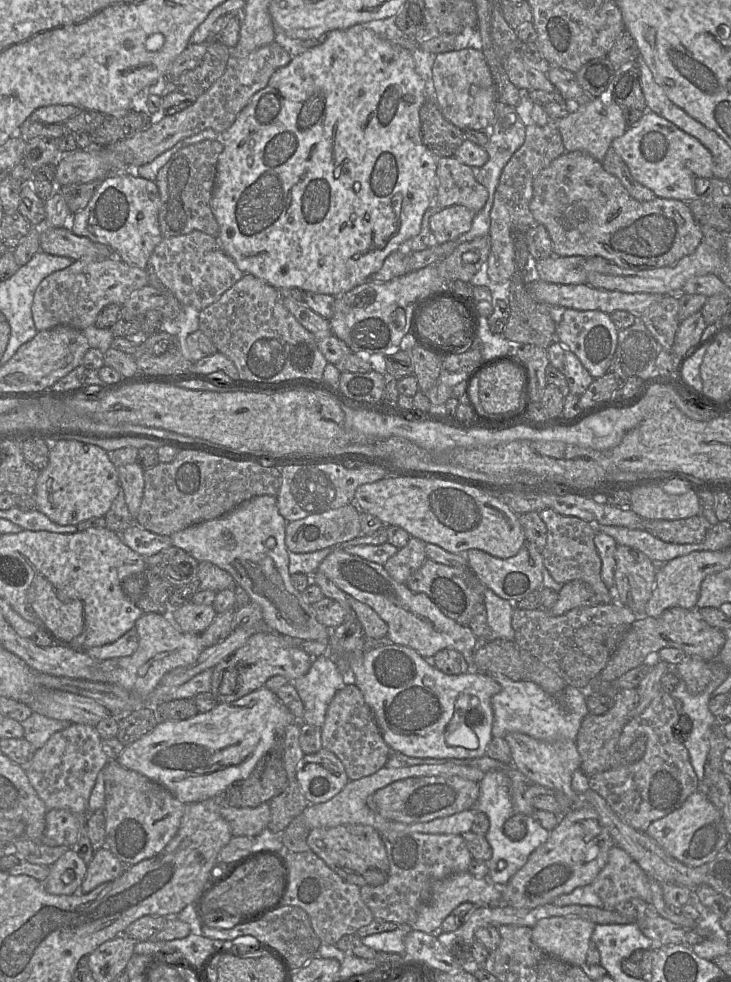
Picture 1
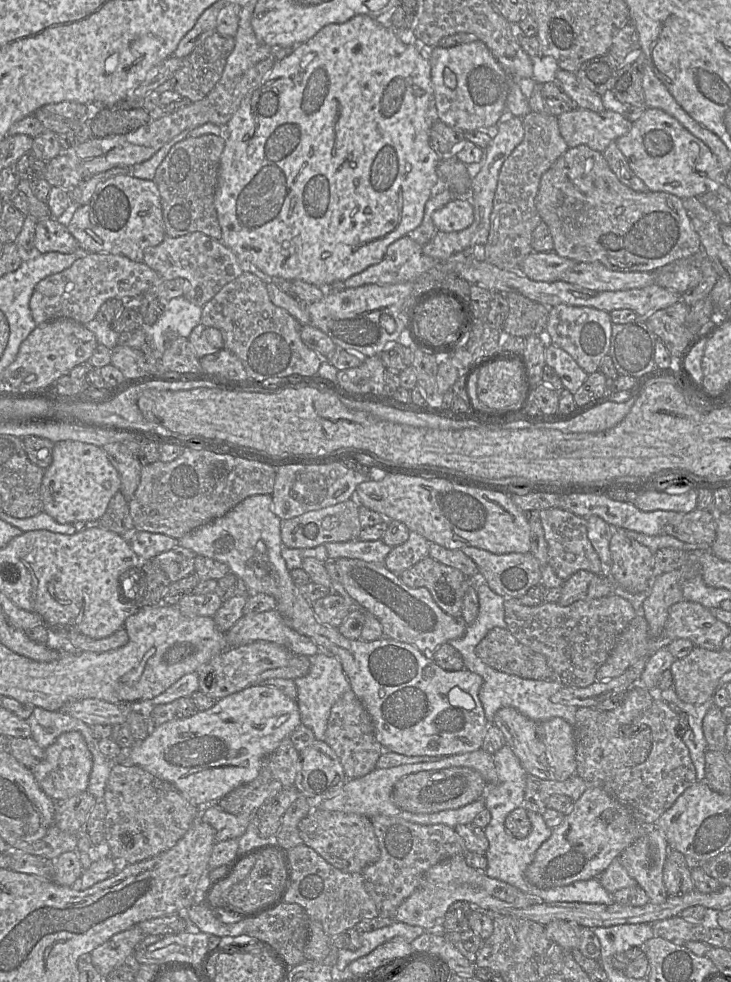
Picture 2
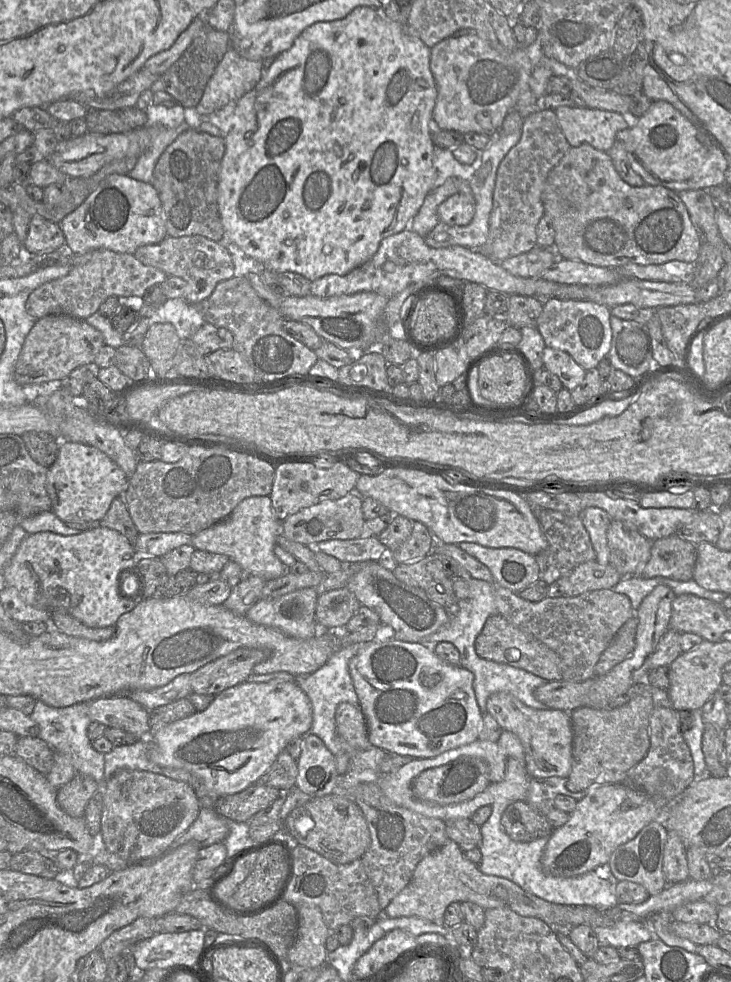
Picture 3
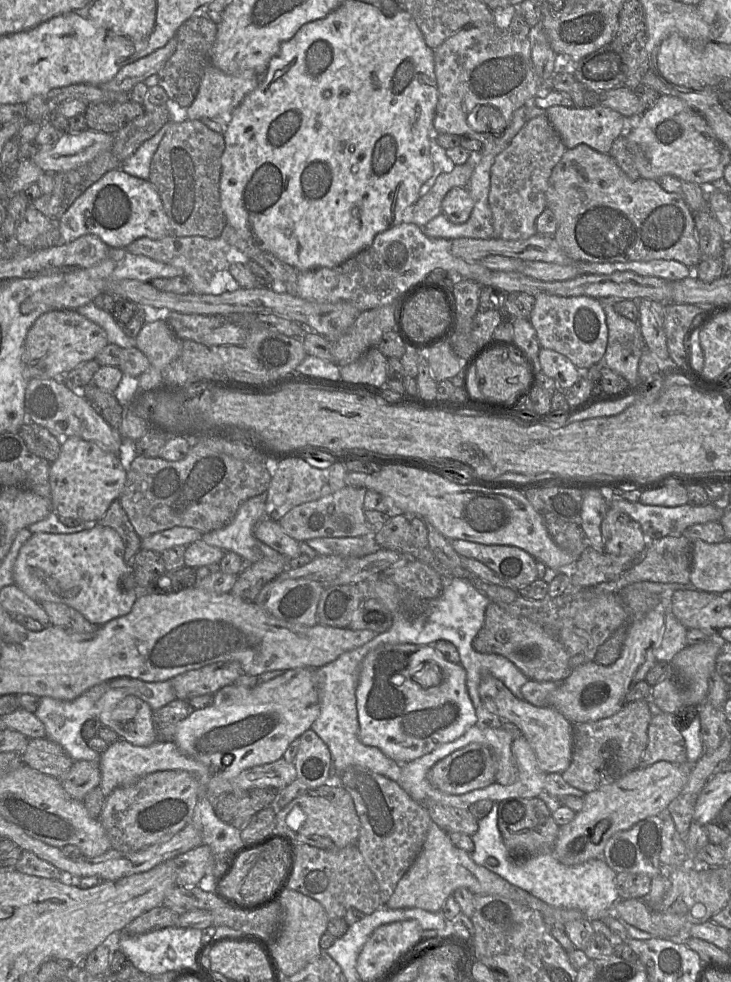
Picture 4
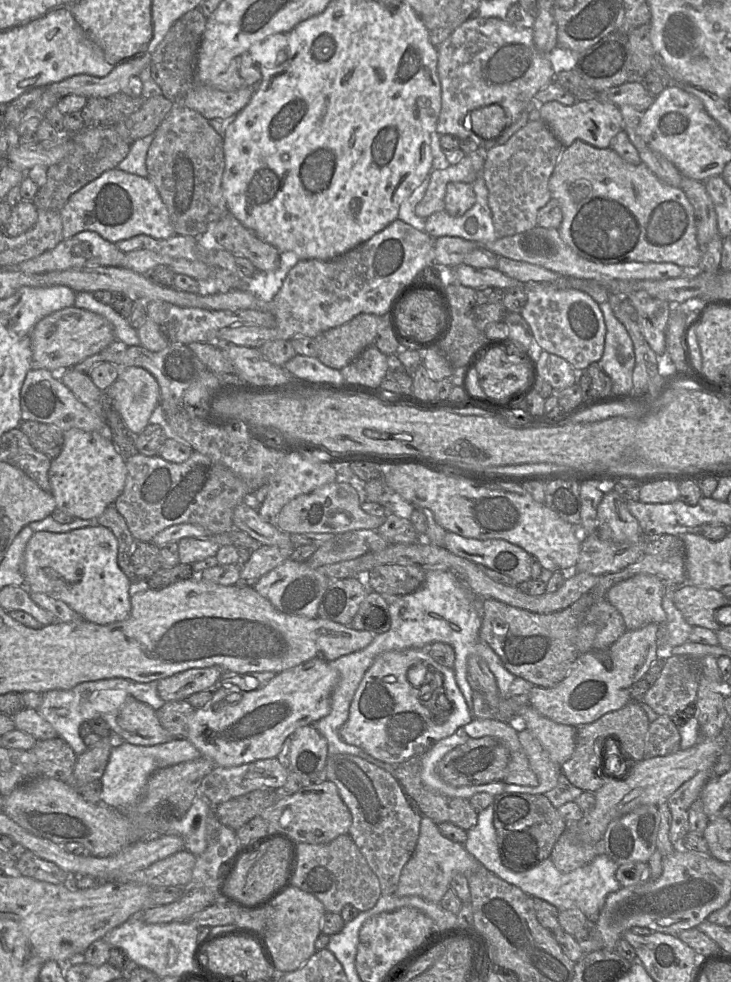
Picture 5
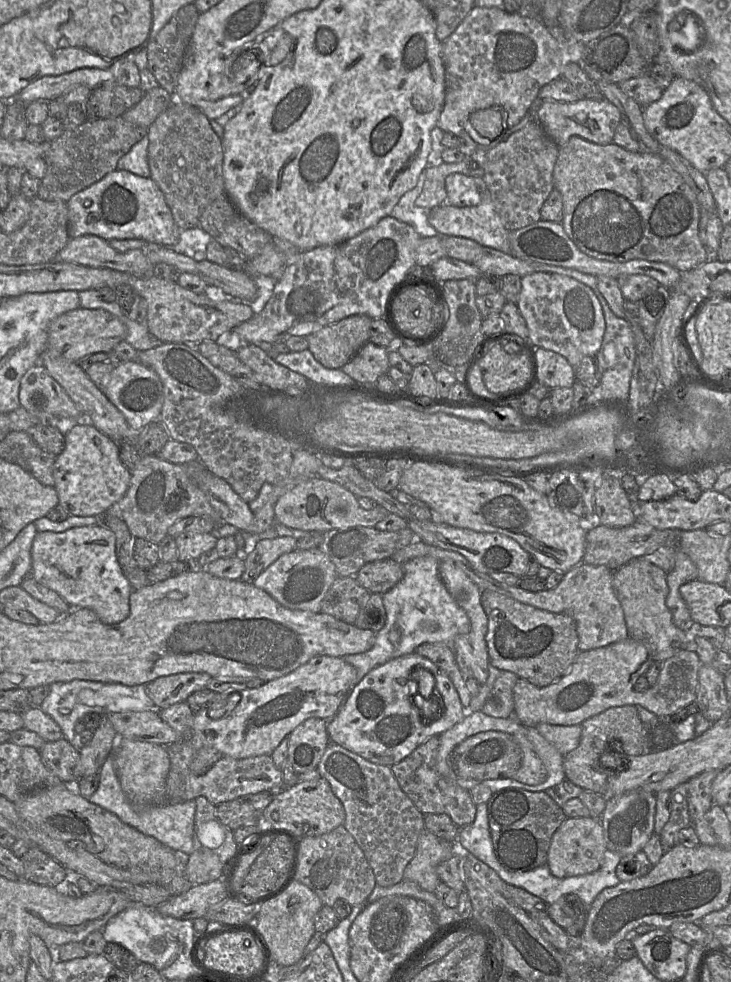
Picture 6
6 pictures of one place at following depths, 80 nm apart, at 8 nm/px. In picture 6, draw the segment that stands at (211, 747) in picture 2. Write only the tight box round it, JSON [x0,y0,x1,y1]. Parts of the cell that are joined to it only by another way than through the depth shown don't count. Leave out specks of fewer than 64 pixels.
[191,656,357,759]

